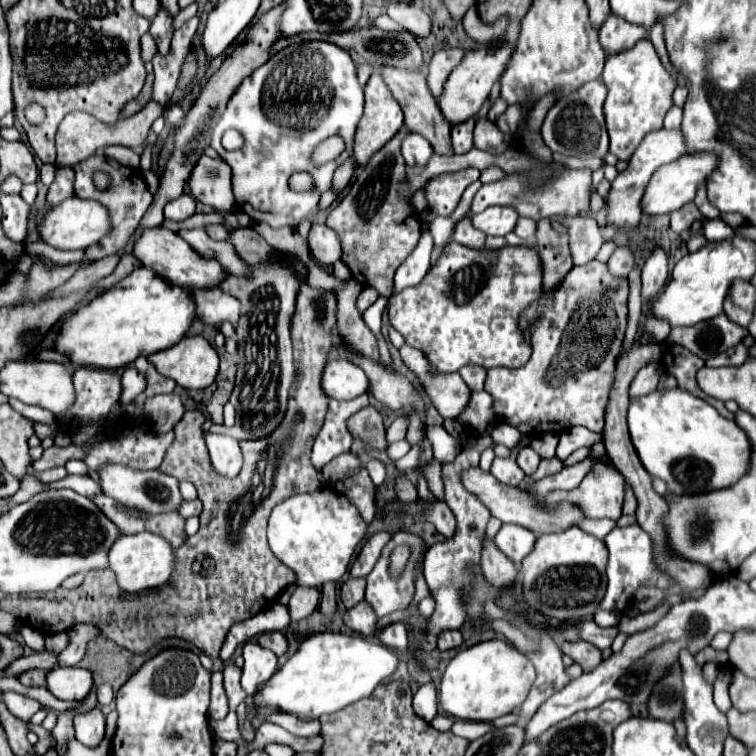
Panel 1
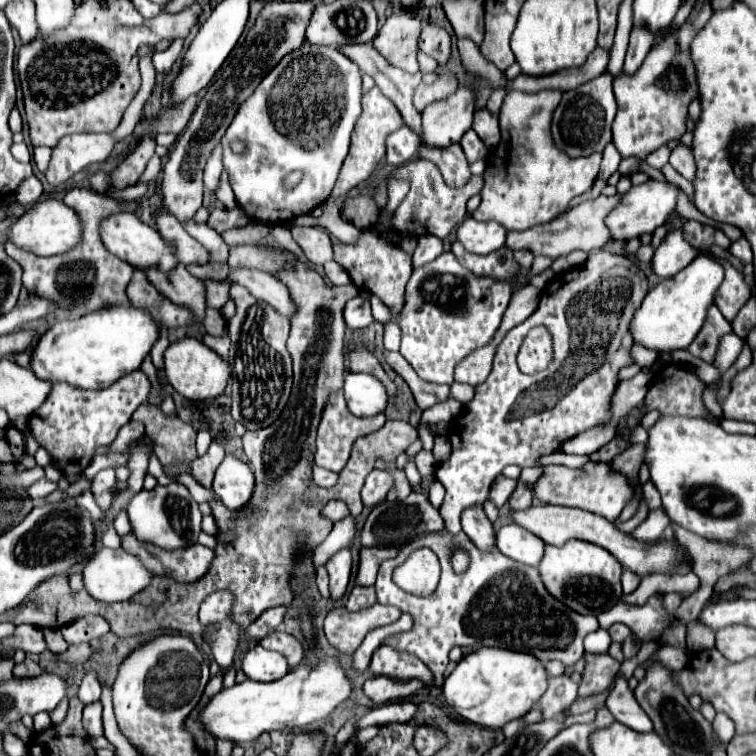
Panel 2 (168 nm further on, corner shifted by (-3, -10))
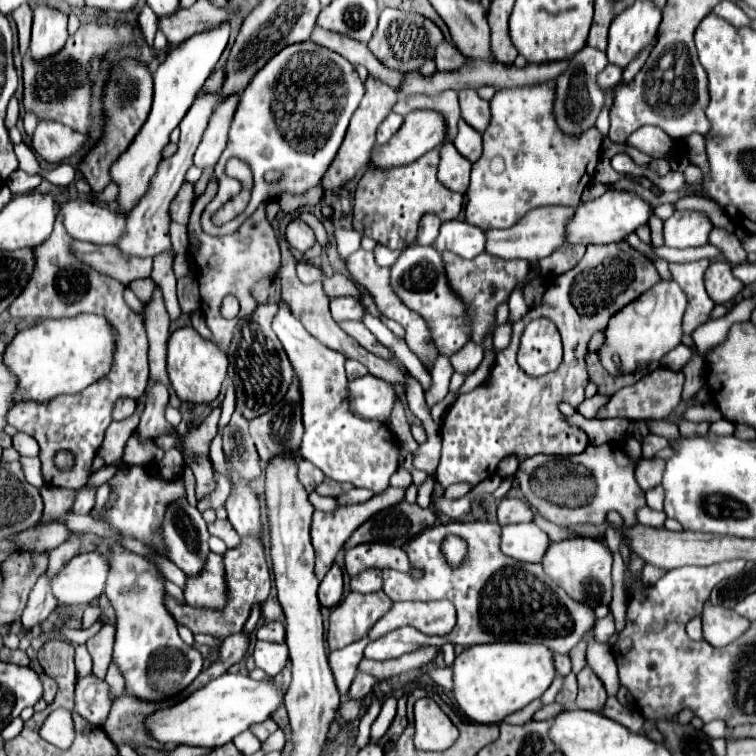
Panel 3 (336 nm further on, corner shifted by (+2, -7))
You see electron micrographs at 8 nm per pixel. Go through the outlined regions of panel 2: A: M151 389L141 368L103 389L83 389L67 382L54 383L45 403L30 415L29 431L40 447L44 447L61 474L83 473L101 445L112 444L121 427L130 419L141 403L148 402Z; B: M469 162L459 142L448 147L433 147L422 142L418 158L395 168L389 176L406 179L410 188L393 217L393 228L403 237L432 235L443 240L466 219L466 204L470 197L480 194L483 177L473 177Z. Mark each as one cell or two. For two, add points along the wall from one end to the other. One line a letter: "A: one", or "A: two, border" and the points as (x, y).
A: one
B: two, border (418, 158), (432, 162), (441, 178), (450, 186), (461, 186), (472, 177)

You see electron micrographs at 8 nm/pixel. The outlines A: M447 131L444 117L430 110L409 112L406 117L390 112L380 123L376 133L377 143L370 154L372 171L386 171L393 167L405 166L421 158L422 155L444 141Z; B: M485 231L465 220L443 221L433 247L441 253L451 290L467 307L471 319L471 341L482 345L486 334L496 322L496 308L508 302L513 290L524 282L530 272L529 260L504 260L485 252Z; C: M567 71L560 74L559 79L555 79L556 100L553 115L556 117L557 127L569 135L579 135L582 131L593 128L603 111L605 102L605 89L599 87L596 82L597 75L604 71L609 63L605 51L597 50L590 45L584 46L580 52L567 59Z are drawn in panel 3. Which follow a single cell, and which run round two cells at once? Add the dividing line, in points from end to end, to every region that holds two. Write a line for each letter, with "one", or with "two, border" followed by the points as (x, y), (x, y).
A: two, border (404, 117), (398, 129), (387, 142), (377, 144)
B: two, border (484, 251), (471, 258), (462, 257), (448, 250), (440, 252)
C: one

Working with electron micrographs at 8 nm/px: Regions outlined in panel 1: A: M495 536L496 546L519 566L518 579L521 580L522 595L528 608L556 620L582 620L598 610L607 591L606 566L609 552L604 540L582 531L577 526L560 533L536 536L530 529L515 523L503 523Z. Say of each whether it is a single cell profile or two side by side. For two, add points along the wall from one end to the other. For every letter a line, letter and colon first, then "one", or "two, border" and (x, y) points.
A: two, border (537, 536), (533, 548), (519, 566)

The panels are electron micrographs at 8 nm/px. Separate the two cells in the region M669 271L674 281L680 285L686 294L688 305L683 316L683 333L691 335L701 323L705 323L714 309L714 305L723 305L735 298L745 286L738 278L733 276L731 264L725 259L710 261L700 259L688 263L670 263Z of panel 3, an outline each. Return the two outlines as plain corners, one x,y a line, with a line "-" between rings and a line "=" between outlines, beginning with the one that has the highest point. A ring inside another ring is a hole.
700,259
669,264
672,278
683,289
688,300
683,316
683,333
687,335
691,335
701,323
705,323
714,309
715,302
708,296
704,284
704,273
710,263
710,260
=
725,259
711,261
704,273
704,284
708,296
715,305
723,305
735,298
745,286
738,278
733,276
731,264

